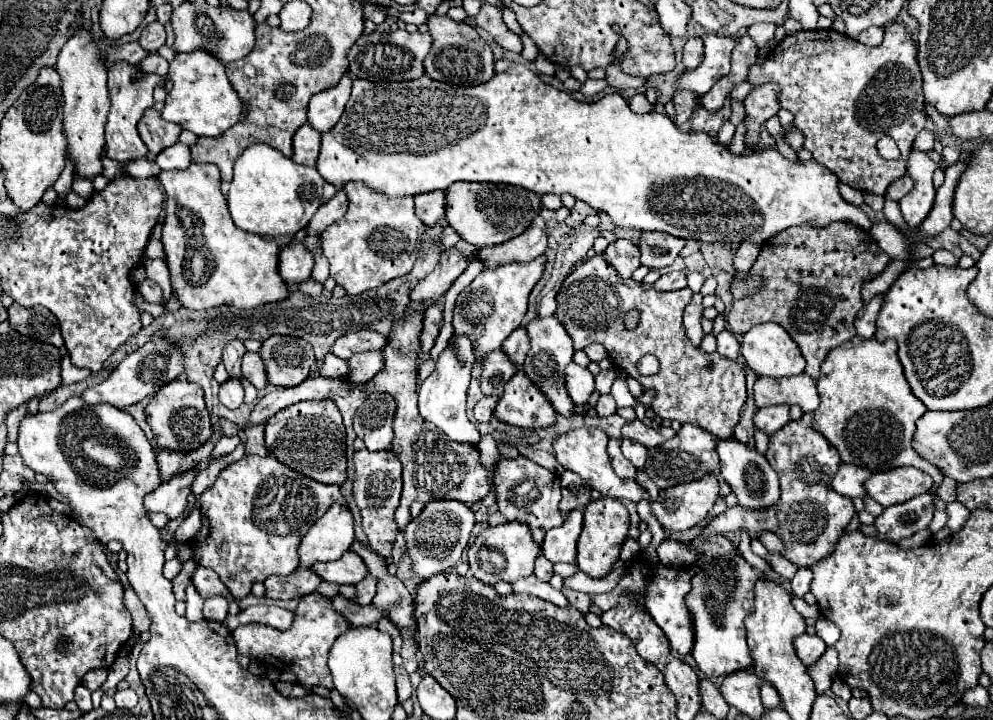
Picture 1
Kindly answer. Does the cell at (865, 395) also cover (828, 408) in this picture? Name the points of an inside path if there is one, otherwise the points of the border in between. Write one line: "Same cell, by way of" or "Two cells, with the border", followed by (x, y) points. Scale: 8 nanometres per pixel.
Same cell, by way of (835, 397)

